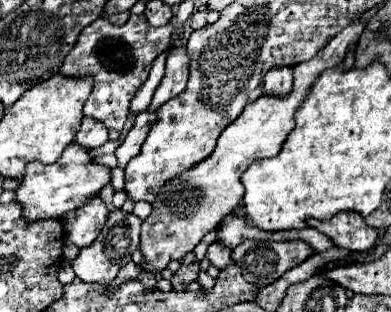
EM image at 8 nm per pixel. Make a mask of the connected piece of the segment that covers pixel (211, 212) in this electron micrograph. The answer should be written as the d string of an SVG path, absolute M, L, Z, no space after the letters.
M353 18L353 22L339 32L337 38L333 38L321 52L309 60L293 66L293 88L287 96L269 96L263 94L259 96L253 104L247 104L245 110L221 132L215 150L189 168L187 172L179 174L177 178L171 178L161 186L161 192L157 194L155 202L151 204L153 210L149 218L143 220L141 228L141 252L145 256L143 268L149 272L163 270L167 268L169 260L181 260L187 252L191 252L201 238L217 228L221 220L231 214L243 196L243 184L241 184L241 174L249 164L257 158L273 158L281 150L281 144L285 142L287 134L293 130L293 112L299 108L301 100L305 98L305 92L317 76L329 68L335 68L343 62L347 56L351 44L355 44L365 28L363 18Z

